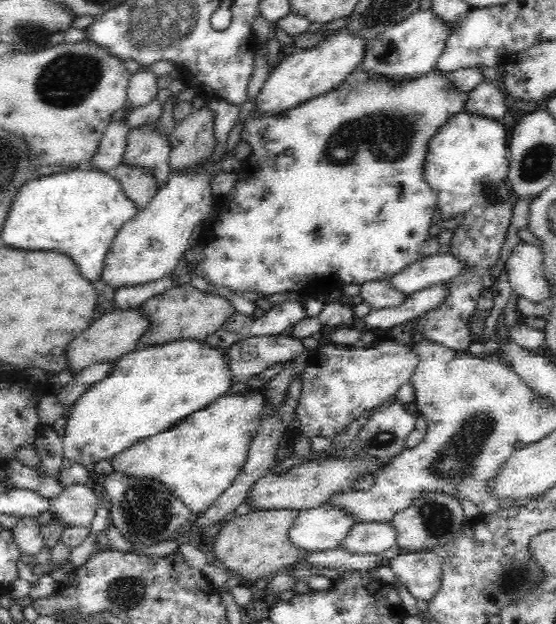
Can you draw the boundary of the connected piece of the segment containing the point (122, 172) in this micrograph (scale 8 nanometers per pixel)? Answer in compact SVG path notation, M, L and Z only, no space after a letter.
M121 163L112 170L111 175L120 181L122 190L134 202L138 211L146 208L150 204L150 198L154 198L159 190L157 180L148 168Z

